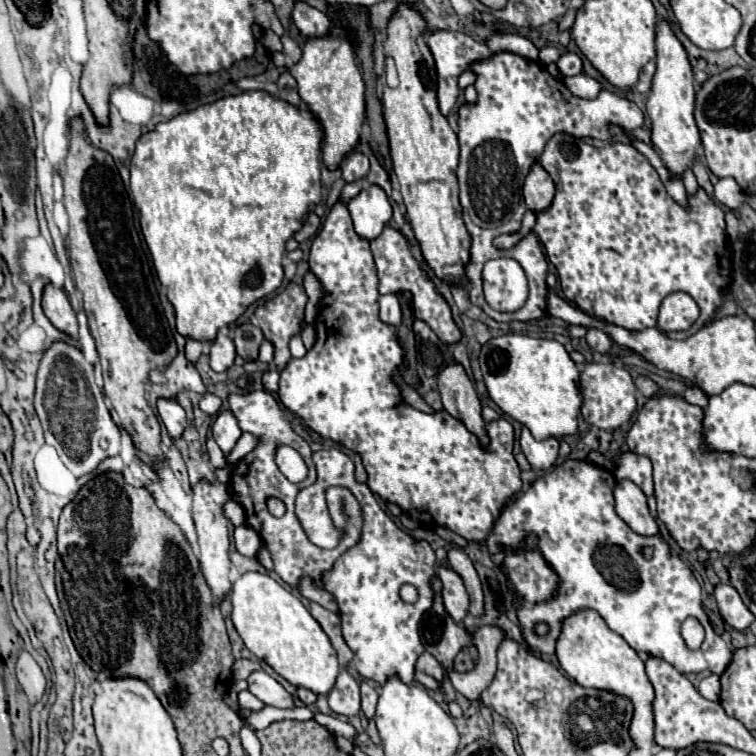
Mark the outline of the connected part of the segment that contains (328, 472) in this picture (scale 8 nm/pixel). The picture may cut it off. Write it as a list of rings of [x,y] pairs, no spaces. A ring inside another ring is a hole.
[[[335,448],[319,450],[313,454],[313,462],[317,466],[317,478],[319,478],[321,486],[349,486],[349,490],[355,494],[355,498],[361,502],[361,508],[363,508],[361,542],[357,546],[349,548],[349,552],[345,552],[343,556],[339,556],[331,570],[321,574],[325,590],[329,590],[339,604],[339,616],[343,622],[343,638],[345,638],[347,646],[355,652],[353,664],[363,678],[375,680],[379,684],[385,684],[391,676],[397,676],[401,682],[411,684],[413,672],[415,672],[415,662],[417,662],[419,654],[423,652],[423,644],[421,644],[421,636],[419,636],[419,622],[421,622],[423,614],[429,610],[429,606],[433,604],[433,590],[431,590],[429,578],[435,576],[435,552],[431,550],[431,546],[425,540],[417,542],[413,536],[409,536],[397,528],[397,524],[381,510],[377,498],[369,490],[369,486],[359,484],[355,480],[355,466],[347,454],[339,452]],[[403,584],[413,584],[417,588],[419,600],[415,604],[405,604],[401,600],[399,588]]]

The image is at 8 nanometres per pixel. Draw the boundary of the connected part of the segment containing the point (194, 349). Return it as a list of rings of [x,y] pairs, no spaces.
[[[189,338],[189,340],[187,340],[187,346],[185,346],[185,356],[187,356],[187,360],[191,360],[191,362],[195,364],[201,352],[203,352],[203,342],[201,342],[201,340],[195,340],[195,338]]]

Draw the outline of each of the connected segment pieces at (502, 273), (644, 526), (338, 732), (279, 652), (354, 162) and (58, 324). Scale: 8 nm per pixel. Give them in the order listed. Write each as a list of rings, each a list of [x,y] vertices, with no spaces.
[[[493,258],[483,268],[485,300],[497,312],[515,312],[527,300],[527,276],[513,258]]]
[[[631,480],[617,482],[615,502],[617,502],[617,514],[625,520],[625,524],[633,532],[637,532],[641,536],[659,534],[659,526],[647,506],[647,496],[643,494],[643,490],[637,484],[633,484]]]
[[[319,714],[315,720],[317,720],[319,724],[323,724],[325,728],[329,728],[329,732],[331,732],[333,736],[345,736],[345,738],[349,738],[349,740],[355,744],[357,730],[355,730],[351,724],[341,722],[339,718],[333,718],[333,720],[331,720],[331,716],[325,716],[325,714]]]
[[[245,572],[233,582],[231,590],[233,624],[245,646],[279,676],[293,686],[303,686],[315,694],[329,694],[339,674],[337,654],[319,626],[297,596],[287,592],[267,574]]]
[[[361,152],[351,154],[345,160],[345,164],[341,166],[341,170],[343,170],[343,180],[345,182],[355,182],[359,178],[365,178],[367,172],[369,172],[369,158]]]
[[[49,284],[45,288],[45,294],[43,294],[43,310],[45,310],[45,316],[51,320],[51,324],[57,330],[65,332],[73,340],[79,340],[75,310],[71,308],[65,292],[61,292],[61,290],[57,290],[55,286]]]

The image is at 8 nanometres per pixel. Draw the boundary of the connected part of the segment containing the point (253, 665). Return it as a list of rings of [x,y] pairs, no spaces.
[[[238,659],[232,666],[232,677],[234,680],[247,679],[251,672],[261,669],[261,665],[258,662]]]

